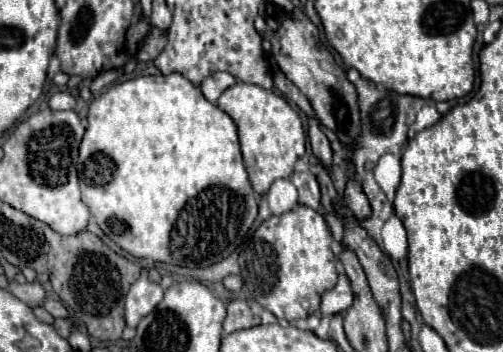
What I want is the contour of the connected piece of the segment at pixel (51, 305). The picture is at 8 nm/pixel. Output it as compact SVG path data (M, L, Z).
M45 299L43 307L45 307L53 317L67 317L67 315L69 315L67 309L63 307L63 303L57 301L57 299Z

